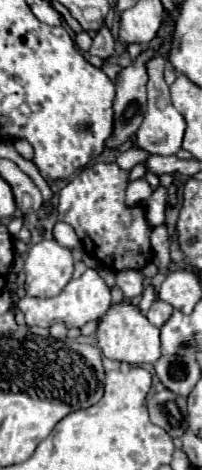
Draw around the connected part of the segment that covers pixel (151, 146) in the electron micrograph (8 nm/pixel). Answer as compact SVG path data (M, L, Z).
M156 57L148 63L148 77L150 77L148 79L148 111L144 115L140 129L136 131L136 141L134 141L134 147L142 149L150 155L162 155L162 157L176 155L180 151L182 135L184 135L184 129L186 129L182 113L176 111L176 107L170 101L170 91L168 91L164 77L162 77L164 65L166 65L164 57Z

